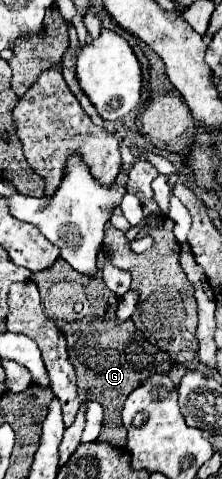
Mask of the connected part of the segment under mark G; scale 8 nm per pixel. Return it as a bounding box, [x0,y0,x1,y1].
[31,258,173,448]

